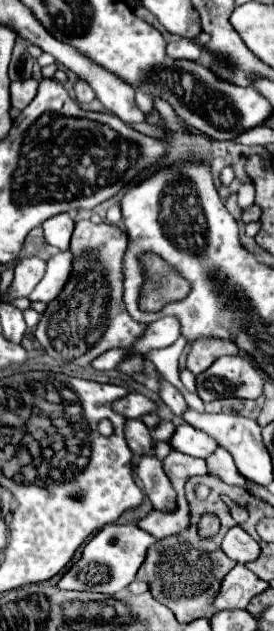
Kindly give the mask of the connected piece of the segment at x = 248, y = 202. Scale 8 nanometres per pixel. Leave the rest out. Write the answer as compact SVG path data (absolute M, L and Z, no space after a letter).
M242 184L238 190L238 206L248 208L254 204L254 186L252 184Z

